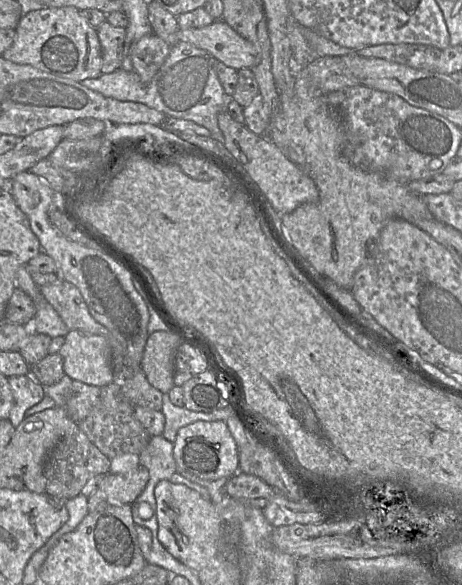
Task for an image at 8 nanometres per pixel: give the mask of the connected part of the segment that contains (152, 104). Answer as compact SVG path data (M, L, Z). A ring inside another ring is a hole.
M179 41L170 48L166 60L149 83L143 83L138 74L122 68L109 74L101 74L80 83L105 97L120 101L142 103L166 116L193 121L205 127L210 137L223 142L223 133L218 125L218 115L228 109L228 97L216 72L217 59L208 51L195 45Z

